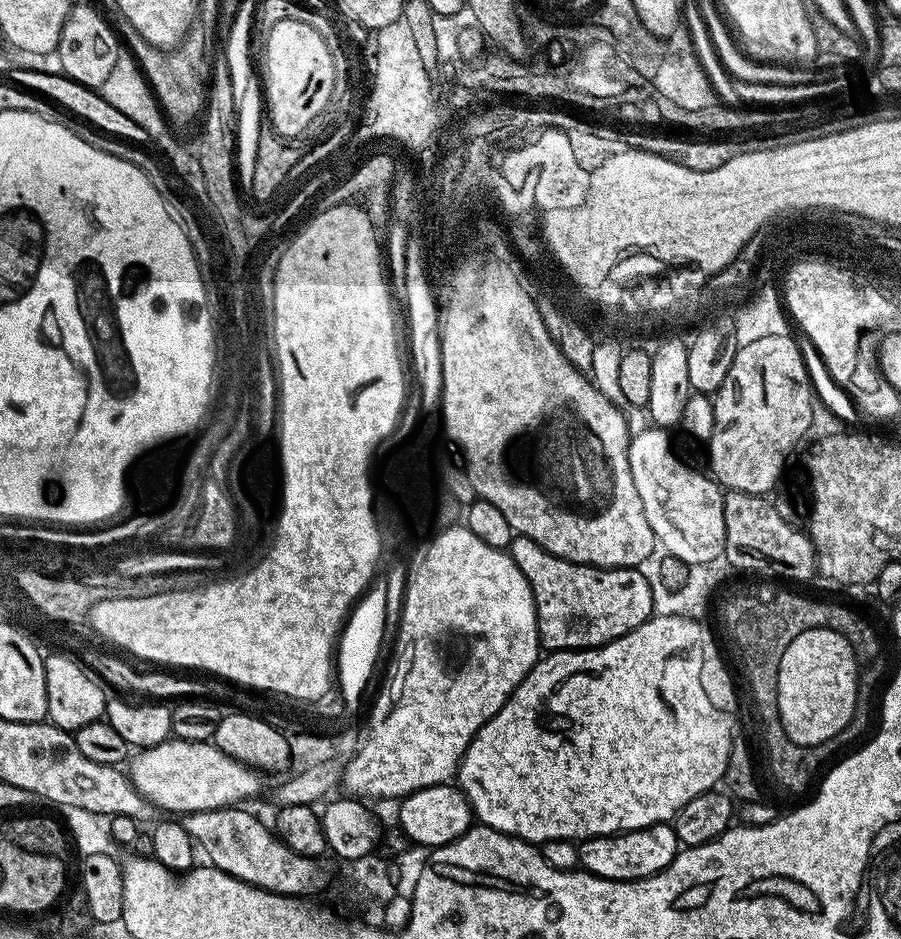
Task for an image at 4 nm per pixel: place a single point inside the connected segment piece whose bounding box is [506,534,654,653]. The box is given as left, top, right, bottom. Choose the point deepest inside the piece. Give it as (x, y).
(578, 606)

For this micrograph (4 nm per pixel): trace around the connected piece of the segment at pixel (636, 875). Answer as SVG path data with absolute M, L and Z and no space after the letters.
M671 823L651 824L649 828L639 828L633 832L618 832L615 836L591 836L589 840L579 841L580 864L585 872L600 876L604 880L646 880L656 875L675 858L678 851L676 832Z

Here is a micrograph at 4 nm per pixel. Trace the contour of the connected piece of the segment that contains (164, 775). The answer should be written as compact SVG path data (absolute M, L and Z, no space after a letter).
M169 738L157 748L137 751L135 756L131 761L132 783L152 805L162 808L166 814L209 812L240 806L248 802L244 800L260 792L261 773L222 754L222 750L218 750L212 742Z

